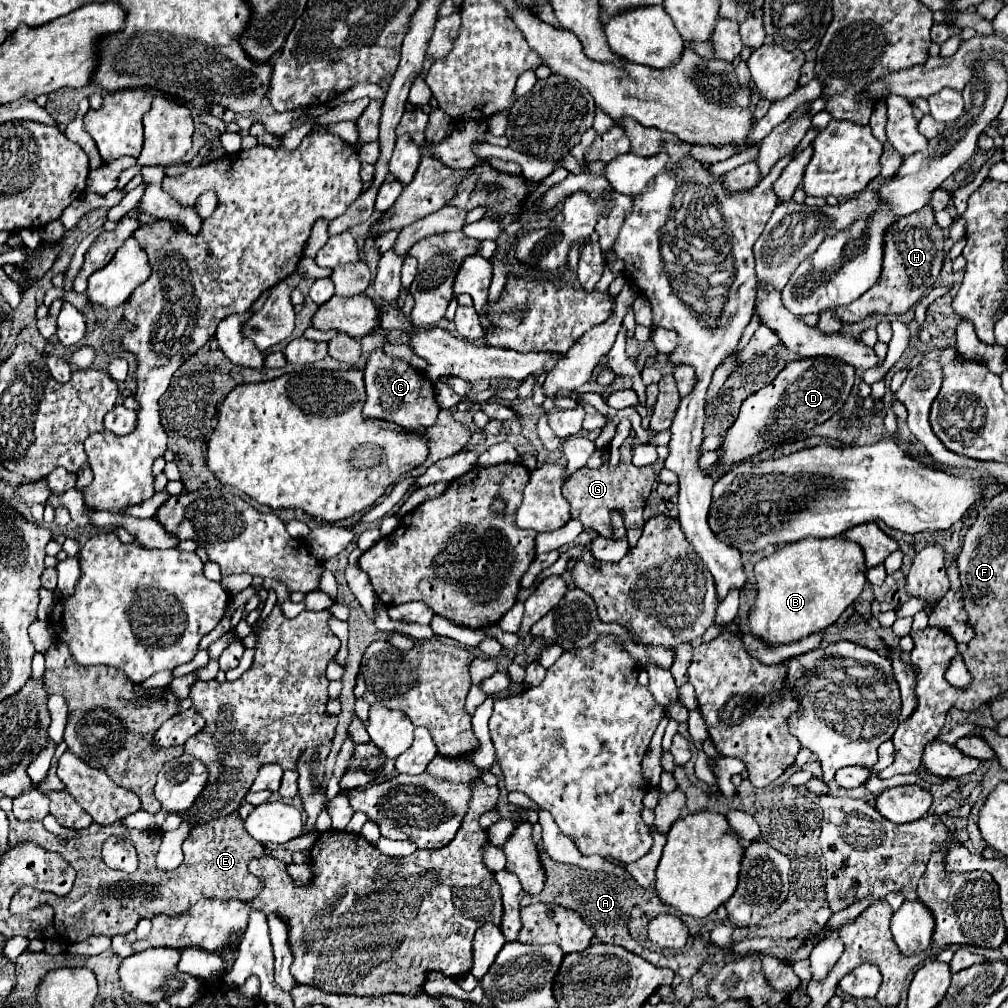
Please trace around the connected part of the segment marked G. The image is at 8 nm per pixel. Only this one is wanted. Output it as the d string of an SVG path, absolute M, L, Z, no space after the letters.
M625 439L621 445L621 461L615 469L609 465L603 465L599 469L577 469L563 485L563 497L571 505L571 519L581 521L585 527L595 529L603 537L611 537L611 521L609 521L609 511L611 509L621 509L625 527L627 527L627 541L629 549L637 545L637 539L641 537L641 527L643 527L643 505L645 499L649 497L655 481L655 473L651 467L635 467L631 463L631 445L633 439Z

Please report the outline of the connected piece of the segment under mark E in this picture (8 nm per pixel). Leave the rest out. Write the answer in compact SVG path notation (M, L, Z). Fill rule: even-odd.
M237 811L213 819L203 827L195 827L183 845L185 861L181 863L179 869L167 873L159 873L155 869L155 855L161 845L159 831L137 831L137 829L127 829L119 823L105 827L91 823L87 829L81 829L79 839L65 841L49 833L41 821L21 823L11 813L7 817L11 825L9 845L21 845L21 841L33 841L43 849L59 853L77 871L77 879L71 893L59 897L51 893L39 893L30 886L24 886L13 895L9 903L9 913L23 915L47 903L55 909L57 933L69 943L85 941L91 935L107 935L107 937L127 935L129 931L135 929L141 917L153 917L157 913L167 913L177 917L181 913L187 913L199 899L221 899L221 901L239 899L243 903L249 903L253 901L253 897L257 897L261 885L265 885L261 877L249 871L249 861L255 857L263 857L265 847L253 841L249 835L245 835L241 825L243 819L239 817ZM109 837L121 837L133 841L139 855L139 869L135 873L129 875L125 871L115 871L103 863L101 845Z

